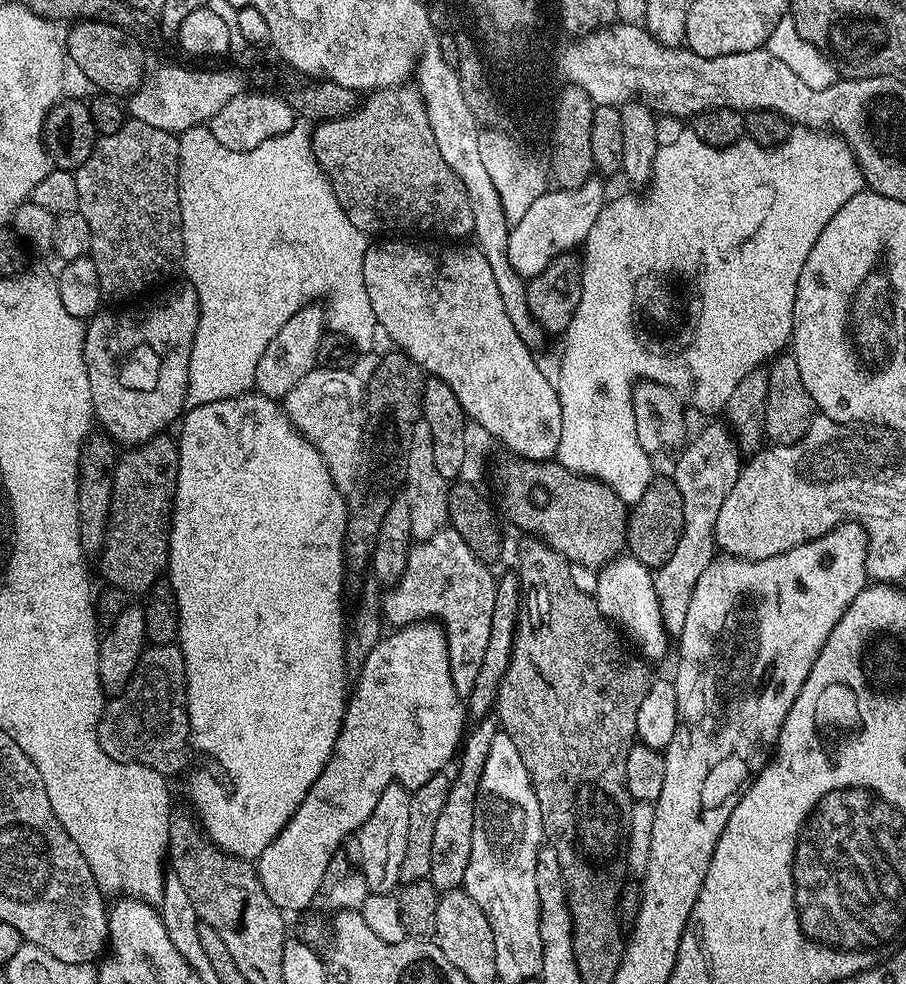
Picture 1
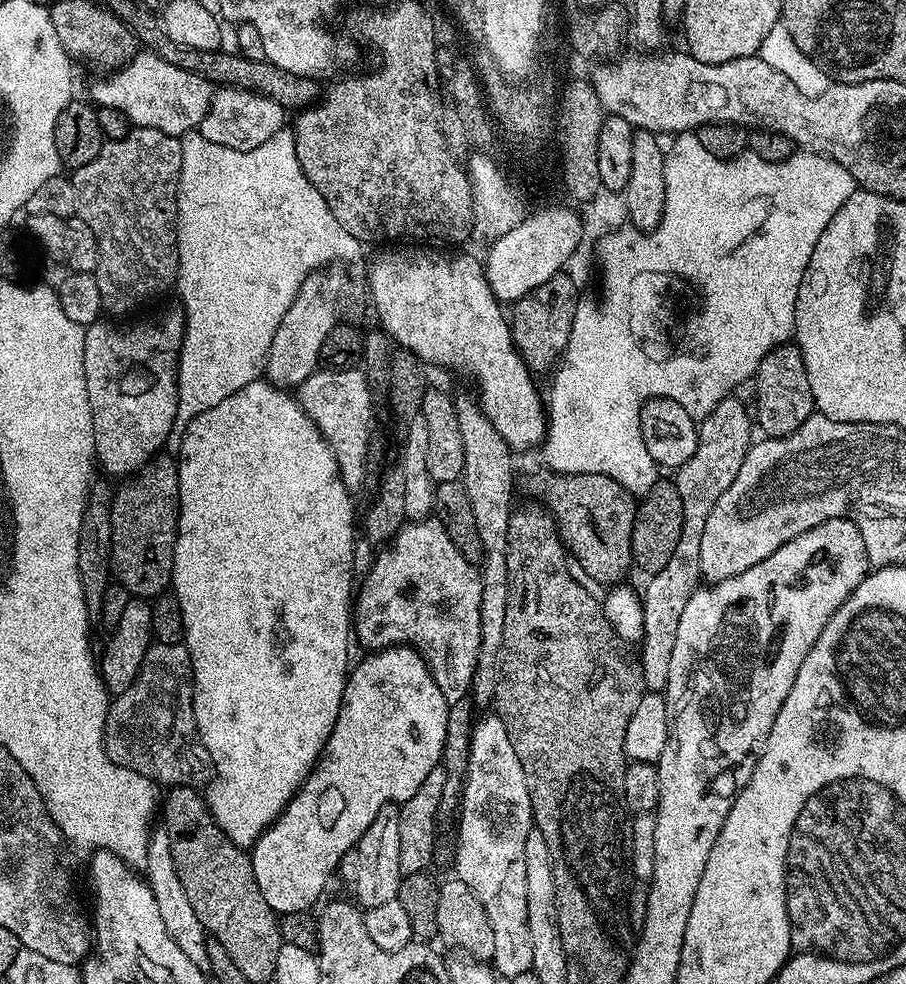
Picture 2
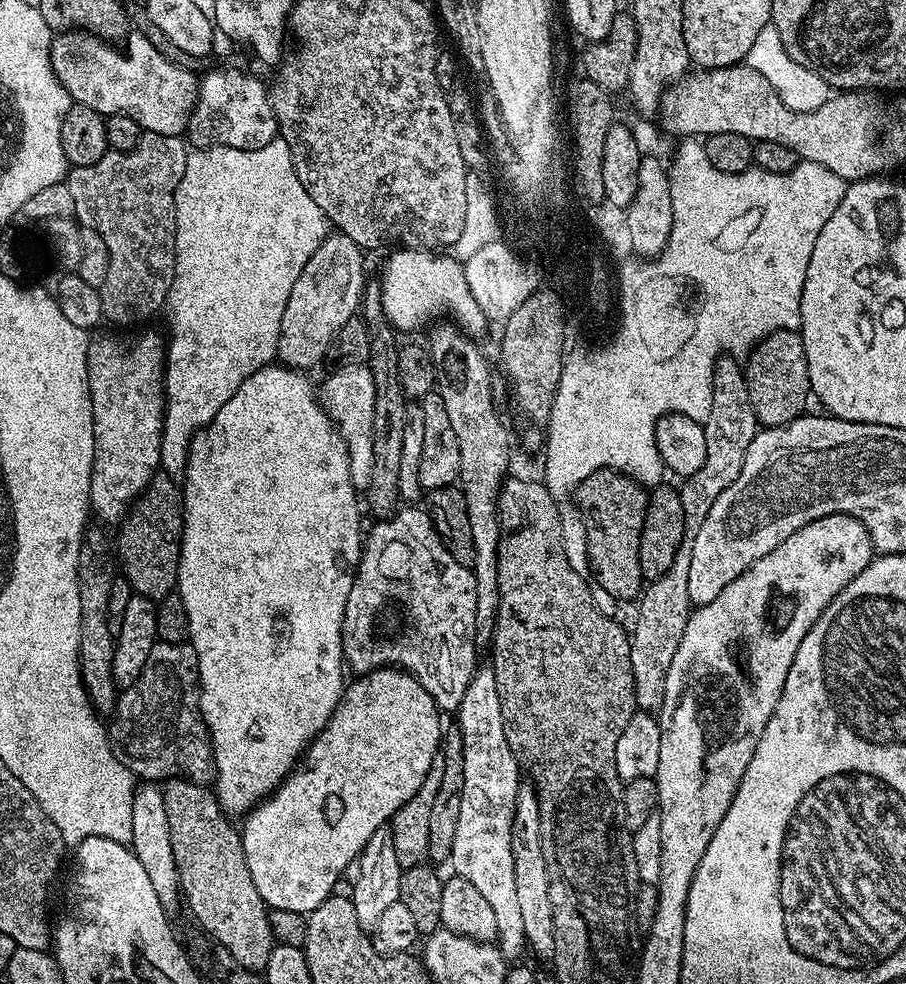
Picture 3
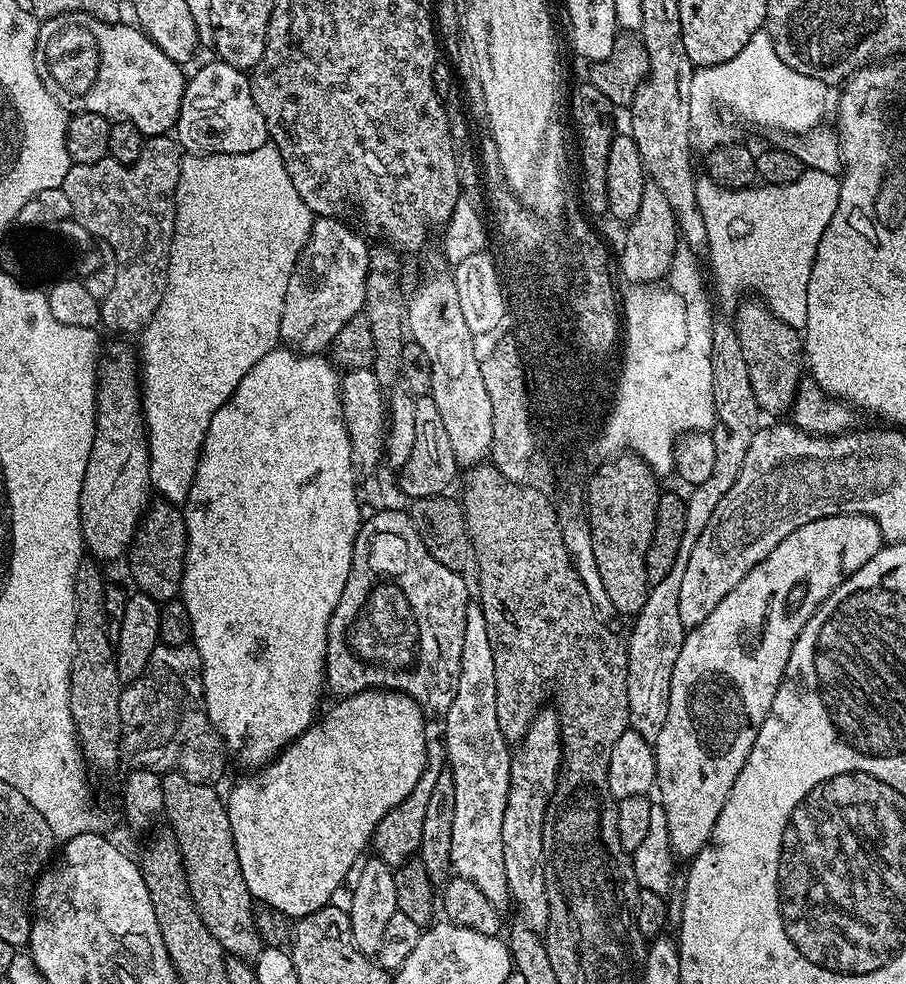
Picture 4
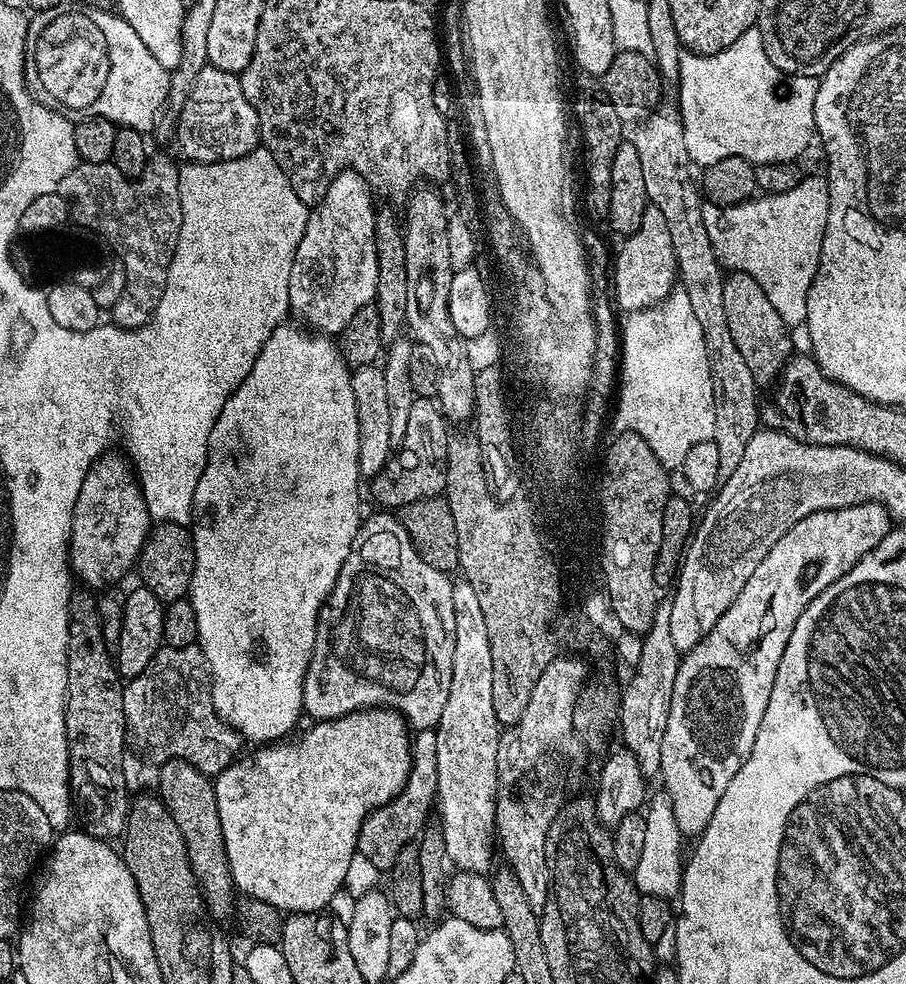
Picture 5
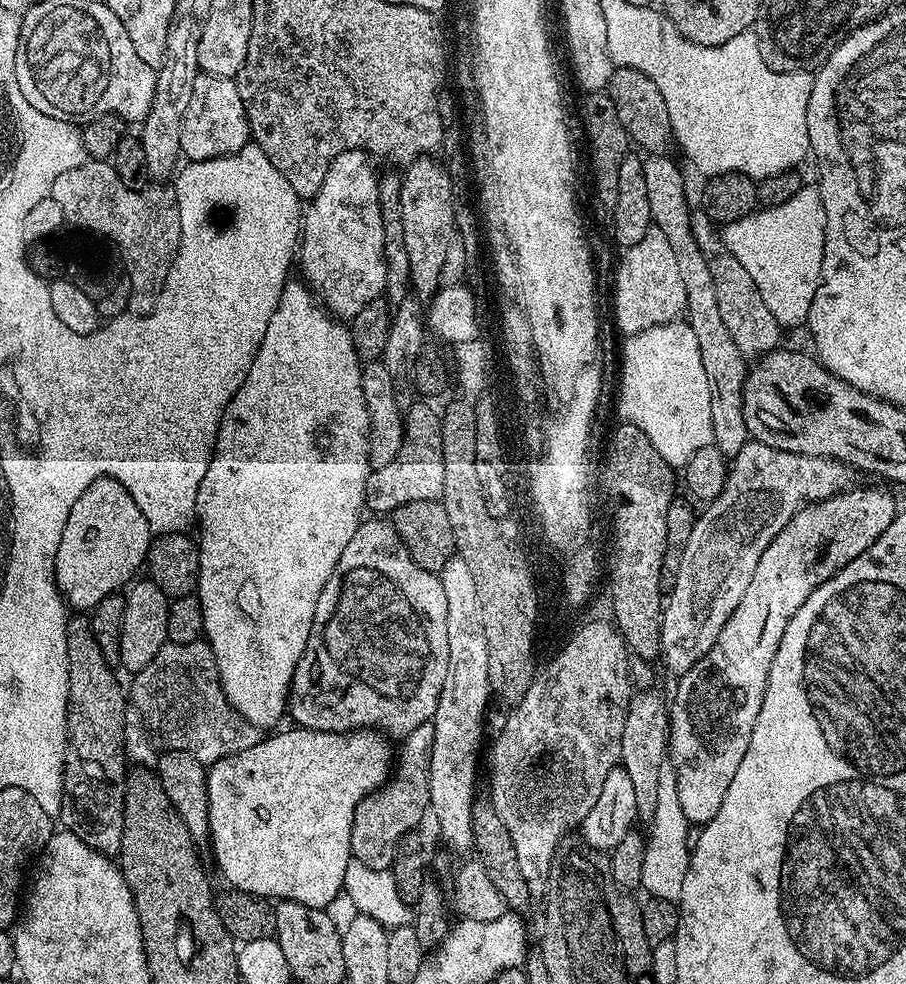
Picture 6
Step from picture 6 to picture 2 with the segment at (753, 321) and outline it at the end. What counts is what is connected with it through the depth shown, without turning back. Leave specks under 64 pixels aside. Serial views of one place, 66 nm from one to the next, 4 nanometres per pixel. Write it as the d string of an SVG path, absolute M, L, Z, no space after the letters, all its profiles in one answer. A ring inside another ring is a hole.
M795 343L780 344L774 350L770 350L766 354L766 358L762 358L762 362L758 366L754 377L754 385L756 384L756 408L754 404L754 420L765 437L773 436L789 436L794 434L794 430L798 430L798 426L802 426L802 422L806 422L806 418L810 418L814 414L814 405L812 403L812 391L810 390L810 378L806 378L806 362L802 362L802 354Z

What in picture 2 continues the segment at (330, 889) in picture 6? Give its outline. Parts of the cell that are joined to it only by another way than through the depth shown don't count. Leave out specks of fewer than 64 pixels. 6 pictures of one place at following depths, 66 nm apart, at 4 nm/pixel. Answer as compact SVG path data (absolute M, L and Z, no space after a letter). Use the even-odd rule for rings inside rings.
M393 646L382 648L368 654L368 657L360 665L353 667L348 674L348 681L344 683L344 705L338 710L338 718L334 722L334 730L326 742L326 746L320 751L320 758L316 762L312 773L304 780L304 785L296 792L296 796L284 808L284 813L278 819L272 821L272 825L256 839L256 843L250 849L252 865L254 866L254 878L258 882L258 890L262 890L262 898L266 898L273 912L283 914L286 912L307 912L313 906L312 903L324 892L332 871L340 864L344 855L355 849L356 843L370 830L370 822L382 810L382 806L395 804L397 806L408 800L422 782L426 782L426 774L434 770L441 763L443 743L446 742L447 716L449 705L438 686L438 682L432 677L432 671L428 668L424 657L411 646Z

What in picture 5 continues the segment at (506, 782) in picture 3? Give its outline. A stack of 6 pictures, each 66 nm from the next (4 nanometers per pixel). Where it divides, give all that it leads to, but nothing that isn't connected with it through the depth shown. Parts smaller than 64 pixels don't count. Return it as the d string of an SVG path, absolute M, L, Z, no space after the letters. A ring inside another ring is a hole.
M463 578L457 579L453 583L454 590L454 614L456 621L454 622L454 670L450 678L450 698L446 698L446 707L442 709L442 718L435 726L436 741L438 742L438 786L436 787L435 807L440 812L440 821L438 827L445 838L445 854L447 859L451 861L455 867L462 872L479 872L488 874L493 871L492 864L492 848L494 852L494 833L496 831L496 787L498 786L498 742L502 726L498 722L498 718L494 714L494 666L490 662L490 638L486 638L486 618L482 618L482 606L478 603L478 594L474 594L474 586L470 586L470 582Z

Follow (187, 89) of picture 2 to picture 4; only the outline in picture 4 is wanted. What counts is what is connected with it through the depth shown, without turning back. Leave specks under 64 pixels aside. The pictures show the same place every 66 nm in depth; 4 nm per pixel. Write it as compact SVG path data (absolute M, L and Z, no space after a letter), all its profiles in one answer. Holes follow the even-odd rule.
M66 12L63 16L55 16L50 24L52 33L49 36L47 33L42 40L42 72L47 83L69 105L72 103L76 112L102 114L109 121L129 120L146 138L162 136L175 129L186 76L180 73L183 72L181 65L166 58L145 32L127 22L107 24L88 12Z

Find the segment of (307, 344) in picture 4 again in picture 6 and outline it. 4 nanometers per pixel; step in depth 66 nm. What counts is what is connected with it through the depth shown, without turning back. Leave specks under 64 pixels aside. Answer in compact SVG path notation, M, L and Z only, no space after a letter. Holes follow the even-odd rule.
M352 148L349 152L338 154L338 158L334 158L334 162L330 162L330 170L326 170L326 178L322 178L322 186L316 191L315 196L311 197L312 204L303 209L302 212L302 235L298 241L298 272L302 275L303 283L310 286L317 301L335 319L341 322L351 322L358 310L362 310L362 306L366 306L366 302L374 302L384 296L384 287L386 286L386 258L384 257L384 235L382 234L382 206L379 202L380 182L378 172L372 169L373 161L370 159L369 153L359 149Z

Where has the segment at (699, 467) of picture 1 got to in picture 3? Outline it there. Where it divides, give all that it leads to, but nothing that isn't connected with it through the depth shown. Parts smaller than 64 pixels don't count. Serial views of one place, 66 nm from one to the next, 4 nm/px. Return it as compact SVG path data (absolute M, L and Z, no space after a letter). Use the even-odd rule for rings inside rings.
M727 354L716 362L712 371L712 405L707 420L703 421L706 434L706 462L698 474L687 477L678 491L682 498L684 515L684 541L674 554L670 570L662 578L651 581L639 597L640 609L636 612L636 625L630 628L630 666L634 670L634 694L637 709L655 713L663 708L666 698L666 673L670 671L670 662L678 651L678 642L682 642L682 630L690 615L690 550L692 540L698 534L698 526L706 522L710 506L718 502L718 494L742 474L742 462L746 462L746 450L754 442L758 425L750 402L748 383L744 381L744 369L739 359Z

